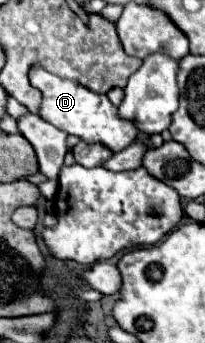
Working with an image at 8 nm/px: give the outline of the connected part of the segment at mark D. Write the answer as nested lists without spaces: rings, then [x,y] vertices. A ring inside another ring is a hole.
[[[33,66],[29,78],[31,78],[31,84],[37,90],[41,90],[41,94],[43,94],[43,100],[39,106],[39,116],[43,120],[51,122],[55,128],[59,128],[67,134],[73,134],[87,144],[103,144],[113,154],[121,152],[123,148],[127,148],[129,144],[135,142],[135,138],[139,134],[135,124],[121,120],[117,116],[117,108],[111,104],[111,100],[105,94],[91,92],[89,88],[85,88],[73,80],[65,80],[51,72],[45,72],[41,66]]]

